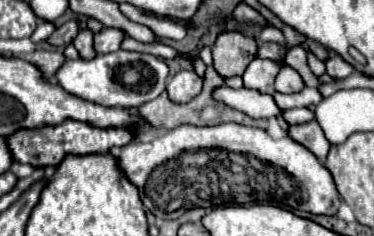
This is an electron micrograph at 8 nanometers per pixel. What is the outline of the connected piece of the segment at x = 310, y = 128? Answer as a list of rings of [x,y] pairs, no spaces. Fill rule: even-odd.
[[[309,121],[309,123],[299,123],[299,125],[289,125],[289,137],[297,143],[301,143],[303,147],[307,147],[321,163],[325,163],[325,157],[329,153],[331,143],[327,141],[323,129],[319,127],[317,121]]]

